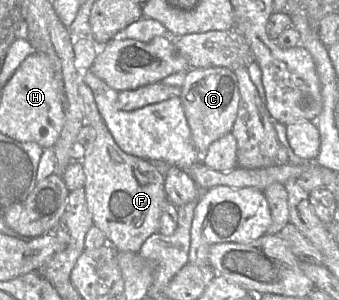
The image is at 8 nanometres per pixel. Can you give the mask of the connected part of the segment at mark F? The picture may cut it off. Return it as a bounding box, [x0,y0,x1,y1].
[79,81,167,252]

